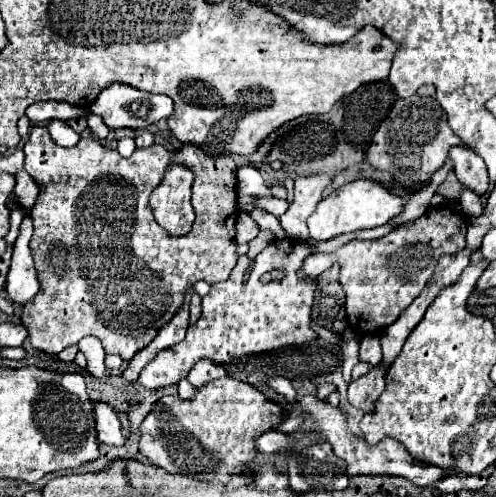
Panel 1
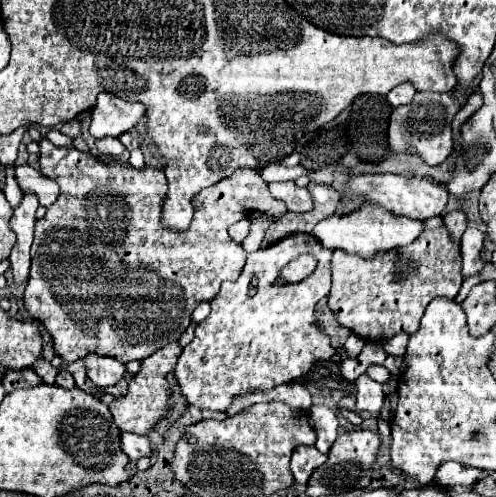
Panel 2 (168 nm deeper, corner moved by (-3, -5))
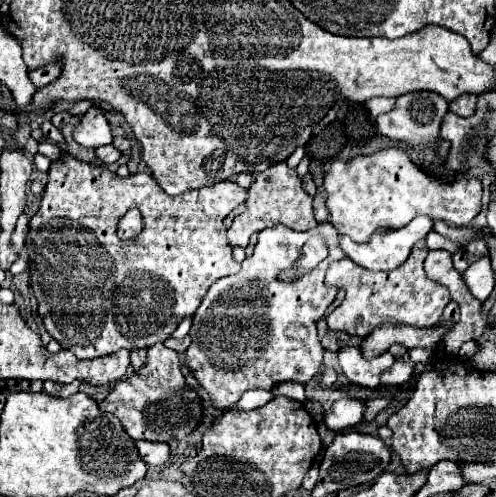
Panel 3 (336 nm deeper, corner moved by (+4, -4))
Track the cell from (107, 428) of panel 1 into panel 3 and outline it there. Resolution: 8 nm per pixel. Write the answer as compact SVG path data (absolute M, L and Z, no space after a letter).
M140 440L140 442L136 442L136 446L138 446L138 452L140 452L140 458L148 466L162 466L170 458L170 446L164 444L164 442Z

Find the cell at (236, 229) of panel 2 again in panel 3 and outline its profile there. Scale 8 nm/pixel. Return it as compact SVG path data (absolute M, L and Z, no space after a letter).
M278 162L276 166L268 166L268 170L260 174L252 174L254 182L248 188L248 198L246 198L246 210L234 218L232 228L226 232L228 244L230 246L248 246L248 240L254 232L260 232L268 226L284 224L292 230L308 230L314 228L318 222L312 212L312 196L302 188L302 178L296 174L296 170L288 168L286 162Z

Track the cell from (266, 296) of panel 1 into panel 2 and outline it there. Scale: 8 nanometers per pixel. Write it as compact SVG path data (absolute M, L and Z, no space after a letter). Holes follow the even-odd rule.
M307 233L289 235L269 247L247 255L247 265L243 267L241 277L235 283L225 281L221 285L219 293L211 301L209 317L197 325L193 341L183 347L183 353L175 365L175 381L189 405L197 409L225 411L235 395L253 389L273 389L277 385L289 383L305 375L313 367L313 363L327 361L335 355L331 341L327 339L327 335L323 335L323 331L319 331L319 325L315 323L315 305L331 289L329 261L331 251ZM299 255L313 255L317 259L315 273L293 285L275 285L283 265L287 265Z

